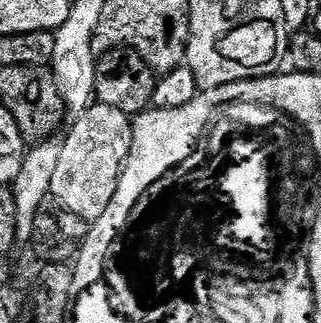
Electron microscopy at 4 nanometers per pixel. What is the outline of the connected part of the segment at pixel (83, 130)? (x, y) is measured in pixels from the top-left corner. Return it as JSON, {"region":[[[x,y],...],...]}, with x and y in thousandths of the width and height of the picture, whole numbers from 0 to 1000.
{"region":[[[290,319],[227,375],[237,378],[212,427],[193,437],[193,483],[181,489],[181,517],[168,526],[159,607],[193,641],[283,690],[318,666],[368,591],[374,536],[411,452],[414,365],[355,331]]]}

